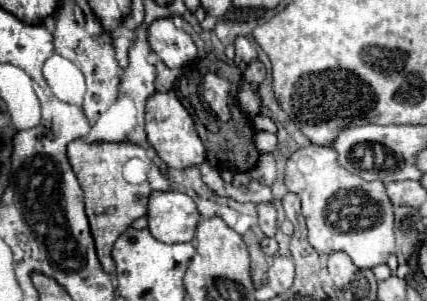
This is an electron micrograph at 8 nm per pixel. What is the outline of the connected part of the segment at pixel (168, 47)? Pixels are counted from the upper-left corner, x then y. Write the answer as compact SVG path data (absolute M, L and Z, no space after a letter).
M161 18L149 24L147 42L151 50L165 62L169 68L185 66L187 62L197 58L197 48L191 36L177 28L171 18Z

